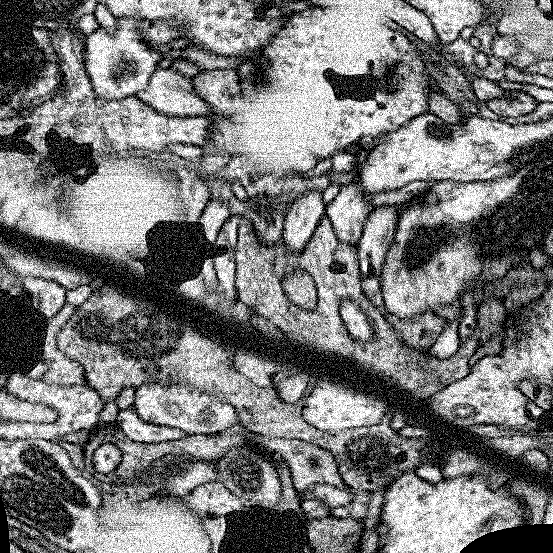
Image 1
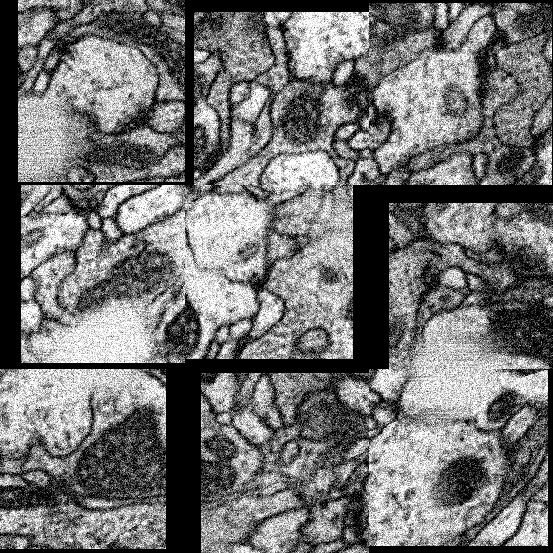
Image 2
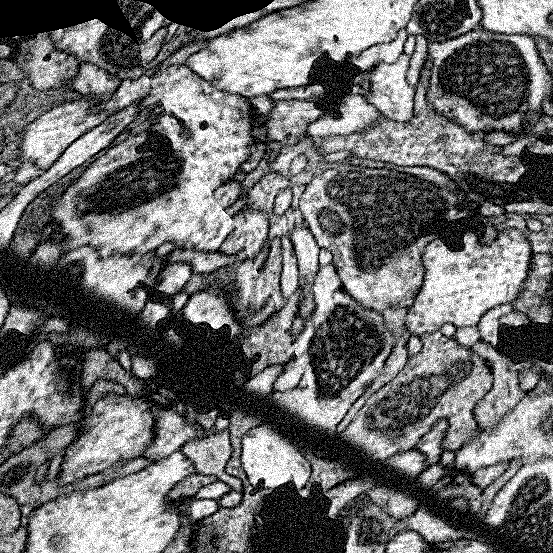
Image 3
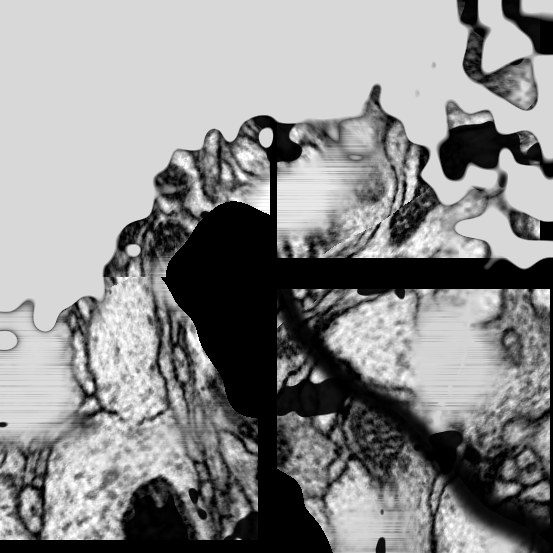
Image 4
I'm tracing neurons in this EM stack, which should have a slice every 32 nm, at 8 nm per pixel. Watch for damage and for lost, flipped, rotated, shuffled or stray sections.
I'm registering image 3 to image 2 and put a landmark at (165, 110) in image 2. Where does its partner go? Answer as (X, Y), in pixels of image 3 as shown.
(407, 552)

